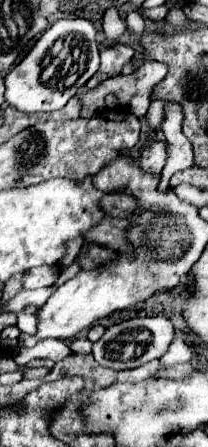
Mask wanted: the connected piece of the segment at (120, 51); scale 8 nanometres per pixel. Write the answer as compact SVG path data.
M116 44L112 48L106 48L100 52L100 58L102 58L102 64L98 68L98 72L86 82L86 88L94 88L98 86L100 82L104 82L106 78L112 78L112 76L118 76L120 70L124 68L124 64L128 64L134 56L134 50L130 46L124 46L124 44Z

